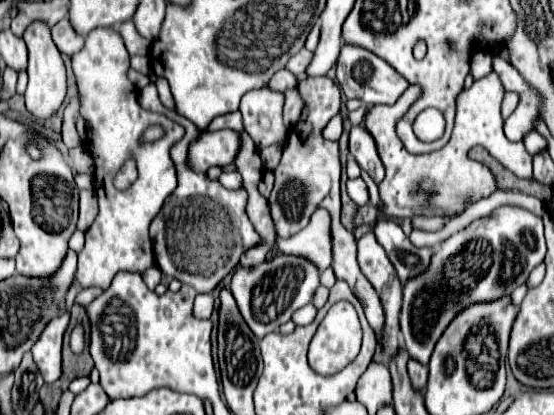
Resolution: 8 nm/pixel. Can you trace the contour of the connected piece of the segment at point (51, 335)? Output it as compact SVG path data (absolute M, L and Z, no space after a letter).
M58 315L48 321L36 345L32 347L34 361L38 363L40 373L47 384L57 381L62 373L62 344L68 321L70 315Z

